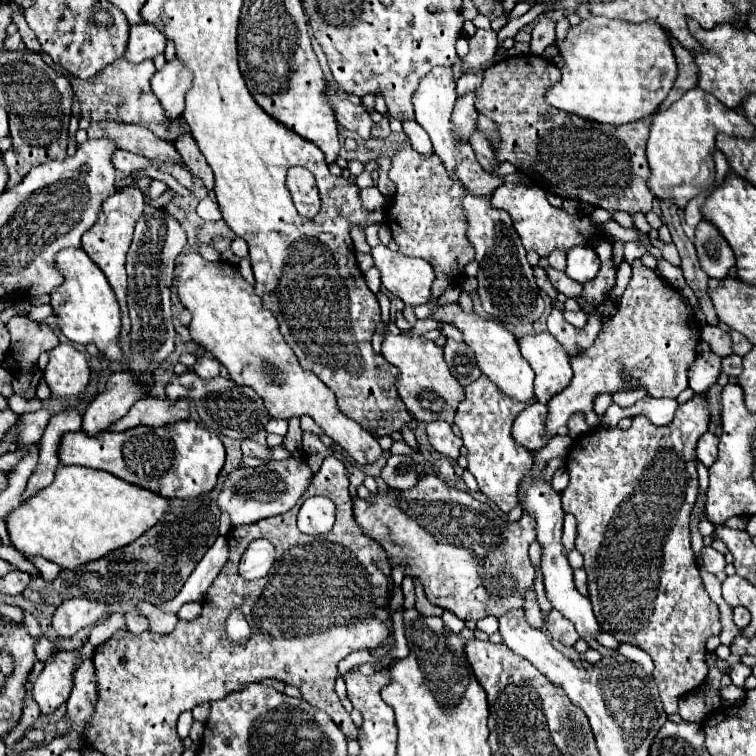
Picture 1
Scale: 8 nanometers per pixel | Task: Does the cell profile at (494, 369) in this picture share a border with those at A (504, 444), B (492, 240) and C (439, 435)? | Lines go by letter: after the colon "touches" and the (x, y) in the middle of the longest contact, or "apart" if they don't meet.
A: touches (501, 390)
B: touches (498, 321)
C: apart

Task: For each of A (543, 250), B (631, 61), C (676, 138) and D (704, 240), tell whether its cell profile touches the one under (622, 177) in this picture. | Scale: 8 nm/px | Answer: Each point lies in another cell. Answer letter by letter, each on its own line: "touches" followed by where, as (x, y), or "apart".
A: touches (540, 187)
B: touches (580, 115)
C: touches (647, 159)
D: apart

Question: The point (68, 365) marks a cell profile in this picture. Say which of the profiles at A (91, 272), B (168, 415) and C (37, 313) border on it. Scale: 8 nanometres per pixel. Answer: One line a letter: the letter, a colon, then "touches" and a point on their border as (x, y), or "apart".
A: touches (68, 341)
B: apart
C: apart

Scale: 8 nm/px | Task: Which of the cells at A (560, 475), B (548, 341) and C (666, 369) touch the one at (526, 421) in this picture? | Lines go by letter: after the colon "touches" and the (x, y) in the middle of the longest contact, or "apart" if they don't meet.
A: apart
B: touches (539, 402)
C: touches (546, 421)

